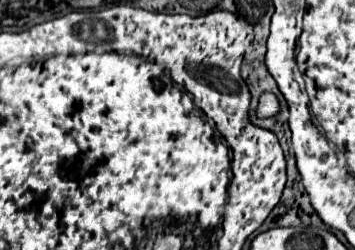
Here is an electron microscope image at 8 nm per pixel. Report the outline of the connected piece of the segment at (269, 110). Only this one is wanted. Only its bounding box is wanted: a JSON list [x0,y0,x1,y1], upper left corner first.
[256,92,280,119]

